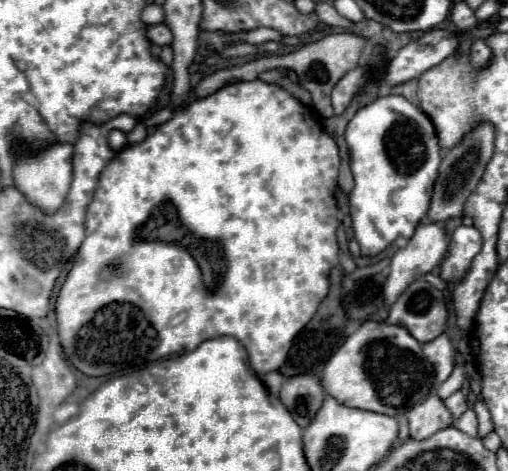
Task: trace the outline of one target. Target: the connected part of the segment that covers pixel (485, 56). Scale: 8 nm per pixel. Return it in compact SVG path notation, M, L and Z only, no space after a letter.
M478 39L478 41L474 41L472 47L470 47L470 57L472 57L472 63L474 63L476 67L482 67L482 65L486 65L486 63L490 61L492 51L486 47L484 41Z

